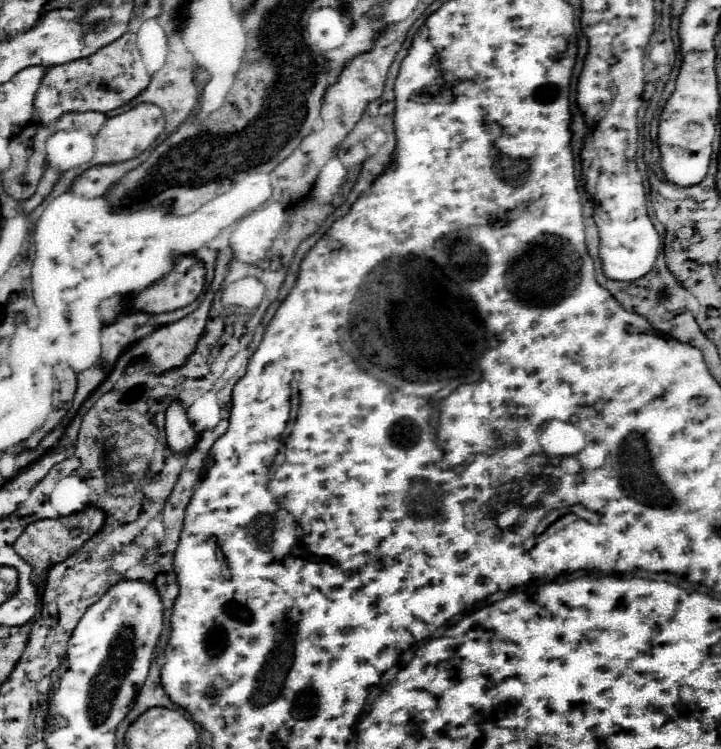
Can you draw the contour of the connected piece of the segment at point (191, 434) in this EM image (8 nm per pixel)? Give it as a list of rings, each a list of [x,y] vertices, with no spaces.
[[[174,403],[166,411],[166,439],[172,451],[182,453],[196,445],[198,433],[194,431],[192,423],[186,419],[186,411],[182,405]]]

